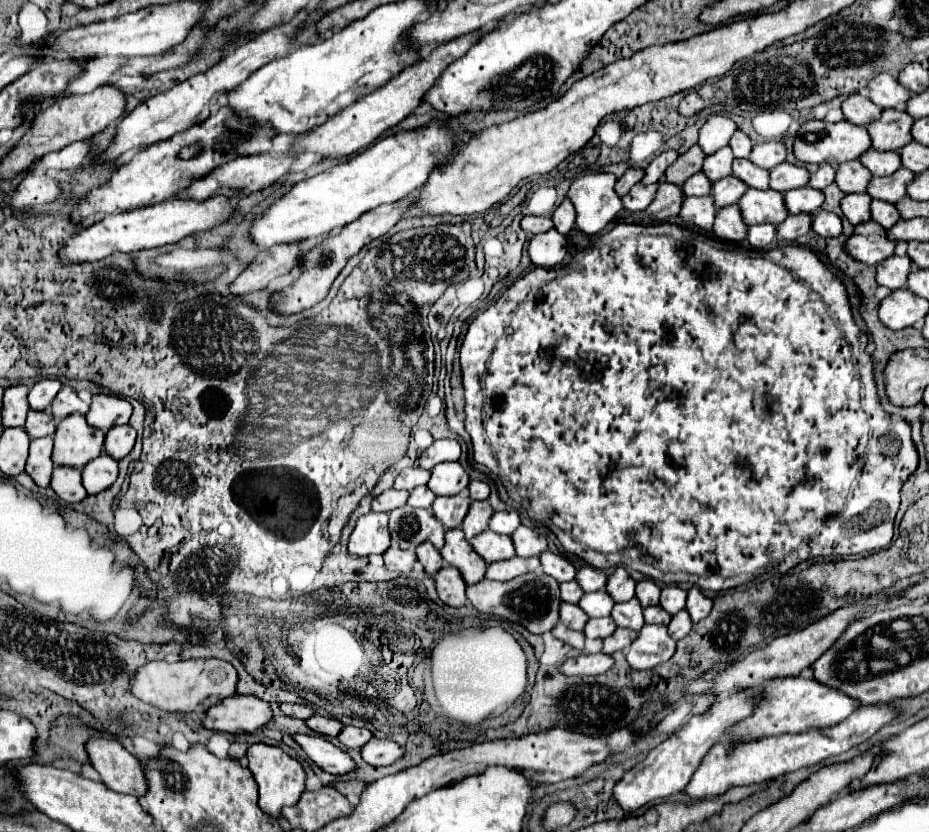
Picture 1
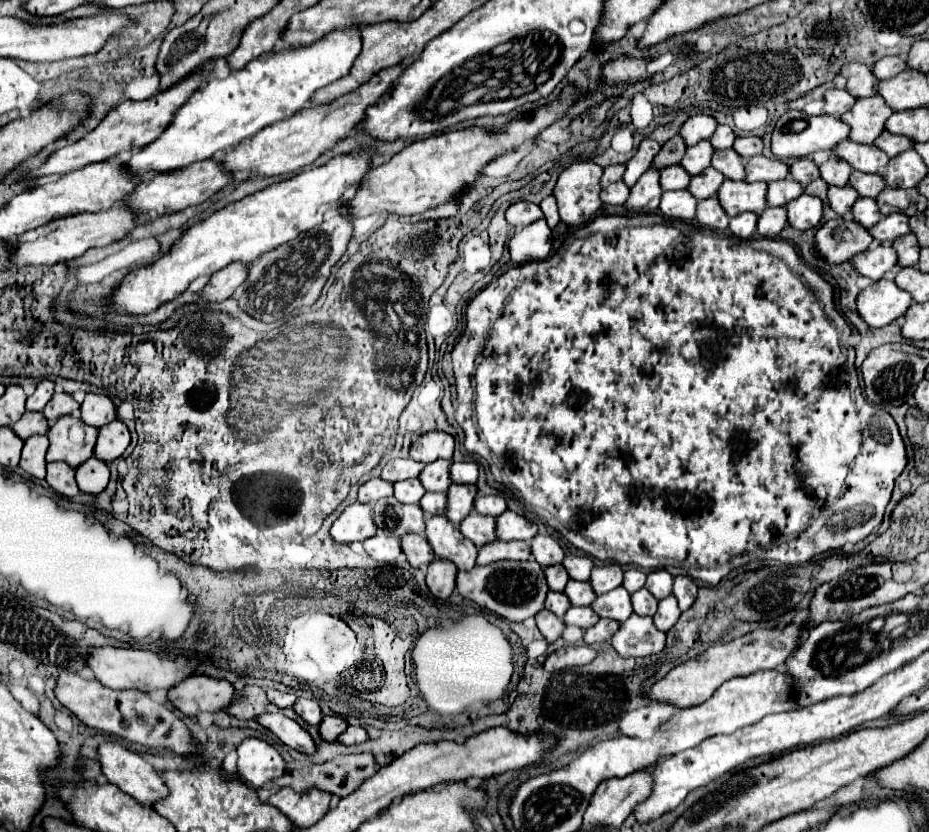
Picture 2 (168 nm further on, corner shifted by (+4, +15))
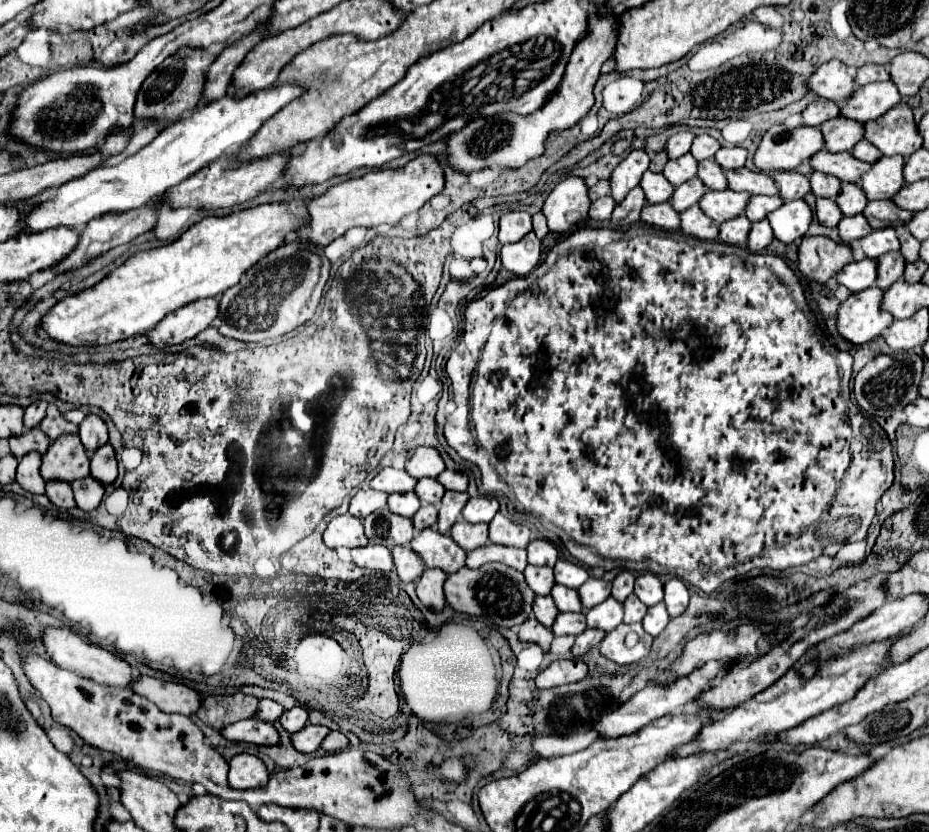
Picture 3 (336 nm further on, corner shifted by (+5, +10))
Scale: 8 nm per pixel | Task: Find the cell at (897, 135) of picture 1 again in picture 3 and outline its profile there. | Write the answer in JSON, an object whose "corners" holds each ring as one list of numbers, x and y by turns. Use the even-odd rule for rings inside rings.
{"corners":[[835,117,831,121,825,121,821,125,821,133,825,137,823,149,829,153,849,151,851,145,855,145,855,141,863,139,863,133,859,133,859,129,863,129,863,123,845,117]]}

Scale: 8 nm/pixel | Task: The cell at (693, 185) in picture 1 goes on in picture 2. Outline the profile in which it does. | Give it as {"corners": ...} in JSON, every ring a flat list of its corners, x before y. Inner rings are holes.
{"corners":[[674,164,672,168,660,170,660,178,662,178,664,190,680,190,690,184,692,176,688,172,684,172,684,168,680,168,680,164]]}

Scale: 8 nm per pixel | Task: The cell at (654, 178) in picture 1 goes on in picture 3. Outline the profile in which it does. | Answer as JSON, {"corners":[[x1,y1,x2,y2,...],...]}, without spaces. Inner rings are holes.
{"corners":[[639,149,639,151,631,151,611,173,609,183,611,183,611,197,615,199,615,203,621,203,625,199,625,195,639,185,639,177,647,171,649,167,649,155]]}

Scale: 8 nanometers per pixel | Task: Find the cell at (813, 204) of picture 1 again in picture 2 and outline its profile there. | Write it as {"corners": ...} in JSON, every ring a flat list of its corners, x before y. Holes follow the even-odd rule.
{"corners":[[792,178,770,182,768,184,768,206,786,206,790,200,798,198,802,192,804,188]]}

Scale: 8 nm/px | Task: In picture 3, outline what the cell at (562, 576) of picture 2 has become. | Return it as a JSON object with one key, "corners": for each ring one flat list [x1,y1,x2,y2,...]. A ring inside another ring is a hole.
{"corners":[[527,565,527,569,523,571,523,575,525,575,527,585,537,595,549,595,551,587,555,585,553,569,551,567,533,567,533,565]]}

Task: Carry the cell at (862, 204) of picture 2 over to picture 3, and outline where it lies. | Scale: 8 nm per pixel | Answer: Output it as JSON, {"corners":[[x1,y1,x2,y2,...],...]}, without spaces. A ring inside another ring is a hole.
{"corners":[[863,215,843,217,841,223,837,225,837,229,839,229,839,239,843,243,851,243,855,239,861,239,861,237,865,237,871,231,871,227,867,225,867,219]]}

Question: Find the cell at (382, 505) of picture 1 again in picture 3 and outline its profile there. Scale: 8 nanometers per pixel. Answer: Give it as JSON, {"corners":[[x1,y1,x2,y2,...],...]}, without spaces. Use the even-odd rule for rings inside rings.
{"corners":[[359,489,357,495,351,499,349,513,355,517,367,517,377,509,387,505,387,493,375,493,373,489]]}

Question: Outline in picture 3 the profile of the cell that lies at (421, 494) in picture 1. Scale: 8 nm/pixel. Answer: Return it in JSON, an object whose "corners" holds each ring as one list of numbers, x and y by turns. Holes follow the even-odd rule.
{"corners":[[411,491,411,493,393,493,393,495,389,495,389,505,387,507,395,515,411,519,417,513,419,505,421,505,419,499]]}

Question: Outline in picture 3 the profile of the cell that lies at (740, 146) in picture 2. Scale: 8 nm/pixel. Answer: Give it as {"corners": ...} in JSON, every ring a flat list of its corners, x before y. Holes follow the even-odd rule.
{"corners":[[731,147,731,149,719,149,713,157,725,171,729,169,739,169,743,167,745,159,747,159,747,151,741,147]]}

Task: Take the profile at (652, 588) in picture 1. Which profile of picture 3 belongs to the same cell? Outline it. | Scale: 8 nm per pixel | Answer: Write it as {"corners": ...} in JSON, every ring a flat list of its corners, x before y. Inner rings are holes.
{"corners":[[619,571,615,575,615,579,611,581,611,597,615,597,617,601,625,601,627,595,633,593,633,583,635,583,635,573,631,571]]}

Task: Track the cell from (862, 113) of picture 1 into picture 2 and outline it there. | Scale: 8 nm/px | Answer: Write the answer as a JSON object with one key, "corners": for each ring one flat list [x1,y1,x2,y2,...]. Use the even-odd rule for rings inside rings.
{"corners":[[832,88,824,94,826,106,824,106,824,114,832,114,832,116,842,116,846,114,854,104,856,104,856,96,852,96,850,92,846,92,844,88]]}

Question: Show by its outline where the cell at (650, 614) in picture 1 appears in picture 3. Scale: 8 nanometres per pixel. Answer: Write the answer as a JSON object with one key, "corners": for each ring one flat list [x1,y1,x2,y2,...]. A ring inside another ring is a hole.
{"corners":[[633,593,631,597,627,597,627,601,623,601,623,609,625,609,625,617,623,617,625,623,637,623,647,613,647,607]]}

